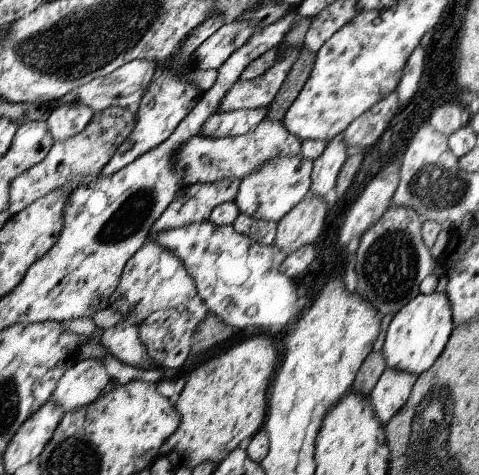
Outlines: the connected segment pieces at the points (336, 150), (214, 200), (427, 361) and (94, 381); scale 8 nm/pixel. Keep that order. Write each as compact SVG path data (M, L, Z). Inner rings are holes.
M343 132L327 142L324 152L313 162L310 193L324 198L335 187L338 173L348 158L346 150L348 147Z
M220 179L213 183L196 183L190 186L182 184L176 192L174 200L151 226L148 240L154 241L155 237L162 231L169 231L208 220L215 206L235 200L240 183L241 179Z
M446 291L432 294L420 293L393 317L383 348L387 367L408 371L412 374L422 374L442 354L452 331L452 305Z
M78 359L60 377L50 399L54 399L66 411L75 411L95 401L100 393L113 384L104 359Z

